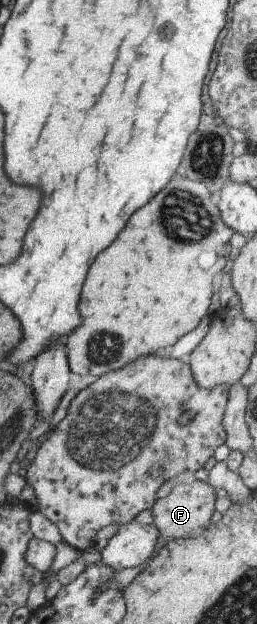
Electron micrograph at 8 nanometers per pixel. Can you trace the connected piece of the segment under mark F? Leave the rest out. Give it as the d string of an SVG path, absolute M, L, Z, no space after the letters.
M190 476L184 477L179 484L175 484L167 496L159 498L151 508L153 514L153 526L159 532L159 538L165 542L177 538L193 538L207 530L210 517L214 512L216 495L208 483L196 480Z

